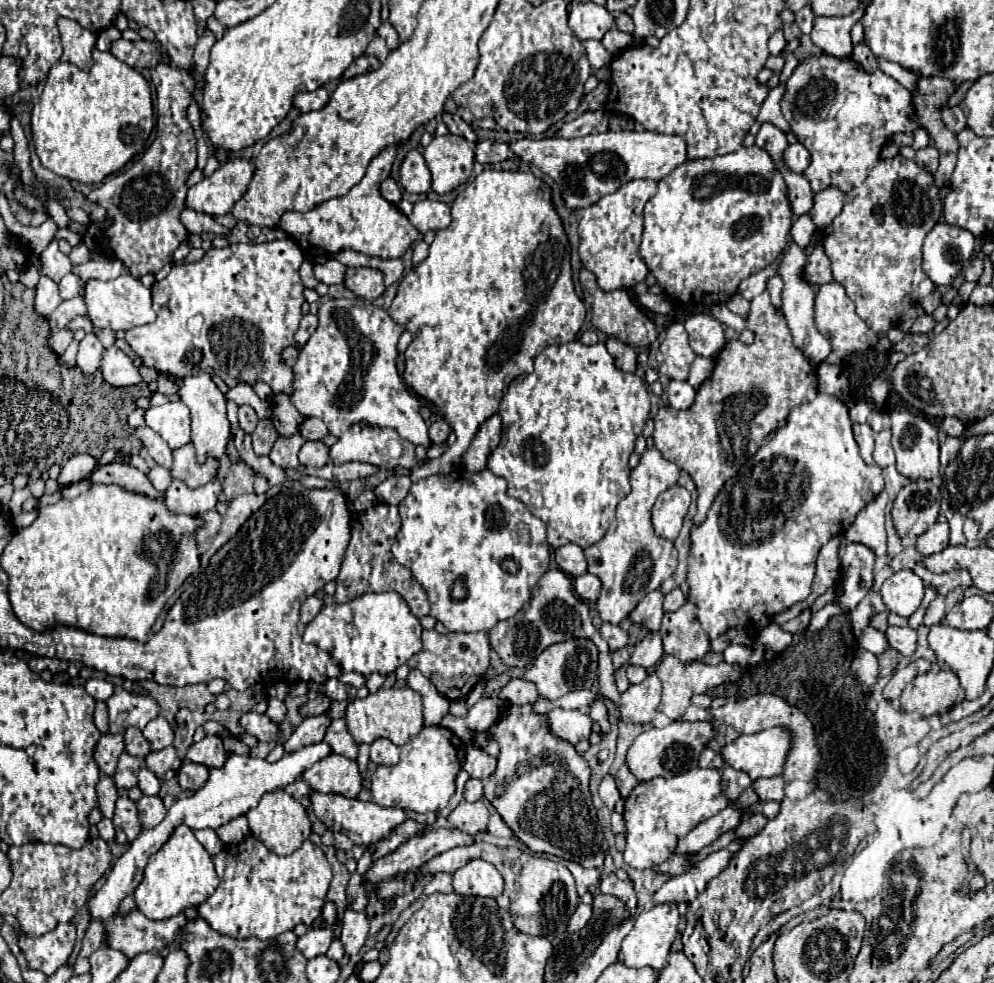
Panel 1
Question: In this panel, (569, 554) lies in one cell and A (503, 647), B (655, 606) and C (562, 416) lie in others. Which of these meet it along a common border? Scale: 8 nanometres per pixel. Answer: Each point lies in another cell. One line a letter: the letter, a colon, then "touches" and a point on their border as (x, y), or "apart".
A: touches (564, 571)
B: apart
C: touches (573, 543)

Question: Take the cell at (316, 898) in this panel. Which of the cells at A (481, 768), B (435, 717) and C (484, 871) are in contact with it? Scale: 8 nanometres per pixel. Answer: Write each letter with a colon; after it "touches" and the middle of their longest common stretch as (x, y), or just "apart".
A: apart
B: apart
C: apart

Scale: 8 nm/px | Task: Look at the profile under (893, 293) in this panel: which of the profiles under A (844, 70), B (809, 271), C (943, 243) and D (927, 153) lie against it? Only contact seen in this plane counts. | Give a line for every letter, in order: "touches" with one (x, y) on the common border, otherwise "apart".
A: touches (865, 178)
B: touches (825, 252)
C: touches (921, 256)
D: touches (922, 167)

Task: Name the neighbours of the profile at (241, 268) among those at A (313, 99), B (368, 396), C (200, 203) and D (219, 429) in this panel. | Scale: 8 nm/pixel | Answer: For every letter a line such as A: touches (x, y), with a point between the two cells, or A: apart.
A: apart
B: touches (291, 381)
C: apart
D: touches (196, 374)

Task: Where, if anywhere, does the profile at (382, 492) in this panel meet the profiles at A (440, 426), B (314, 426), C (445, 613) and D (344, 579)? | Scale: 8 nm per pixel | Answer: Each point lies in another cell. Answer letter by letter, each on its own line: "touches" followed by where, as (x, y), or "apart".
A: apart
B: apart
C: touches (406, 495)
D: touches (387, 503)

